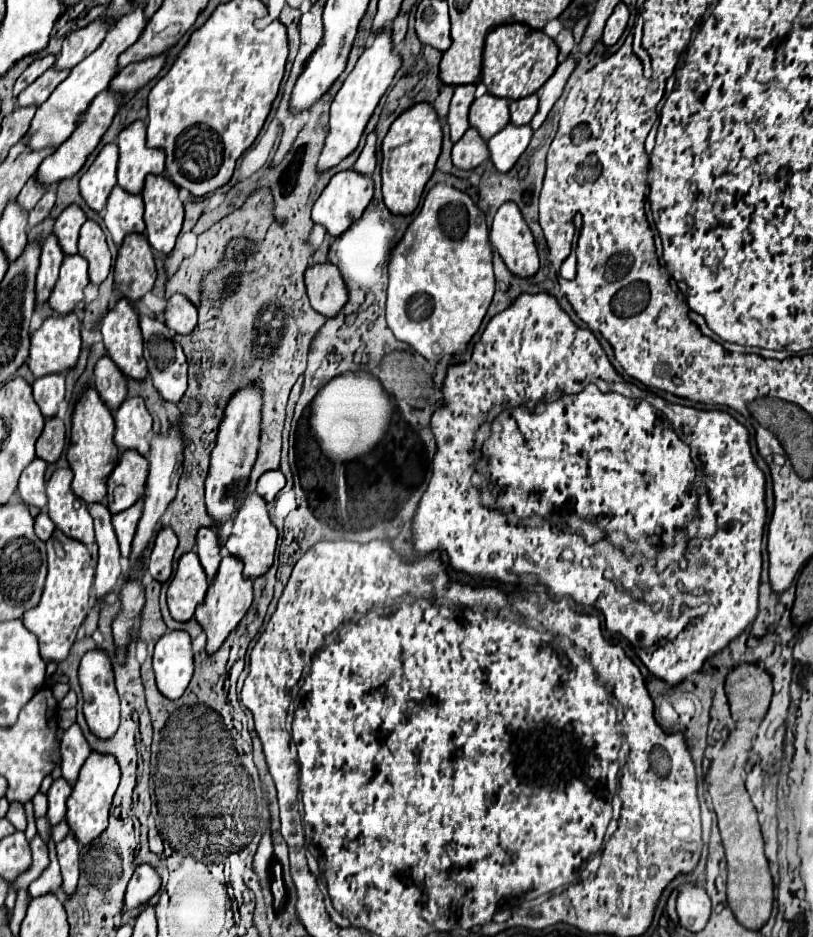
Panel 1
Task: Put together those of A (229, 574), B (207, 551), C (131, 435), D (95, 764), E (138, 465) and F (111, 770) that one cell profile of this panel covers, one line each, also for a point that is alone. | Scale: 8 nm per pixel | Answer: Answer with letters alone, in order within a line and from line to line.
A
B
C
D F
E

